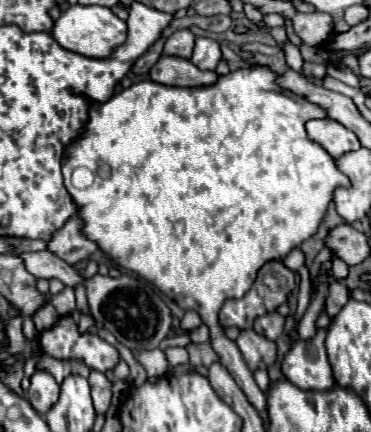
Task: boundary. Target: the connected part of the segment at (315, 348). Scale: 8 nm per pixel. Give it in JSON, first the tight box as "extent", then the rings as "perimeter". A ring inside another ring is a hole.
{"extent":[282,328,334,391],"perimeter":[[[328,328],[318,329],[308,341],[296,341],[282,361],[282,373],[290,383],[312,389],[328,391],[334,387],[330,363],[326,359],[325,339]]]}

